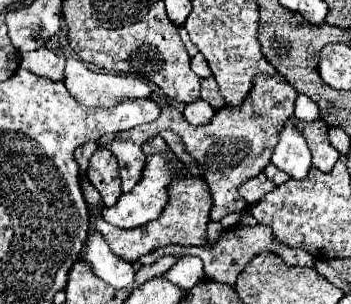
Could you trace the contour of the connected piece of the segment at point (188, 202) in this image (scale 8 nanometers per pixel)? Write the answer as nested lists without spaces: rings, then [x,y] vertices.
[[[182,175],[180,179],[172,179],[170,187],[168,187],[168,205],[162,211],[162,215],[150,223],[146,223],[144,227],[136,227],[136,229],[120,229],[114,227],[110,223],[106,223],[104,219],[100,219],[96,223],[96,229],[102,233],[104,241],[108,243],[108,247],[112,249],[112,253],[116,257],[122,257],[124,261],[136,263],[138,257],[142,257],[142,253],[152,253],[158,247],[166,247],[166,245],[204,245],[206,243],[206,227],[208,227],[208,211],[212,205],[212,197],[210,191],[206,187],[206,183],[196,177],[196,175]]]

